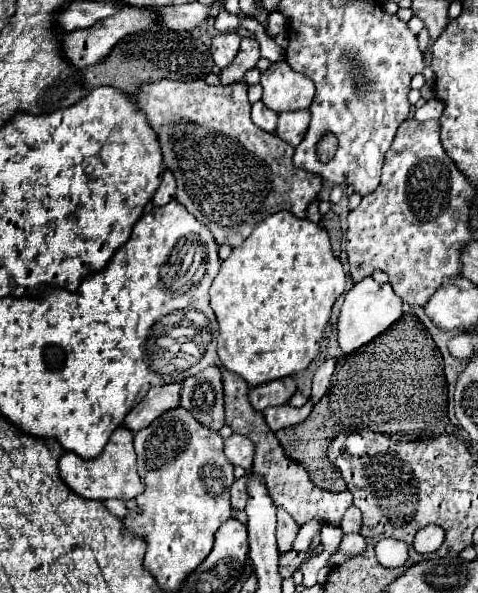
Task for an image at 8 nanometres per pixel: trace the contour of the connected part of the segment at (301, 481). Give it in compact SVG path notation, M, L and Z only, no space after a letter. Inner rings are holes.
M221 367L221 375L223 375L223 391L225 391L225 417L227 417L227 425L235 433L239 431L241 435L249 437L255 443L253 471L255 471L257 477L263 477L263 483L265 483L265 487L269 491L273 503L283 507L285 511L289 511L297 525L303 525L303 523L307 523L307 521L311 521L315 517L321 517L327 525L339 527L343 513L353 505L353 495L349 491L341 491L341 493L323 491L315 483L311 483L311 479L309 479L307 471L303 469L303 465L299 461L293 461L291 457L287 457L285 449L279 445L279 439L269 429L263 413L255 411L247 403L249 385L239 375L227 371L225 367Z

